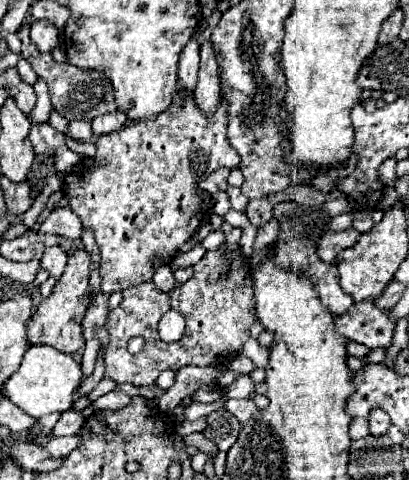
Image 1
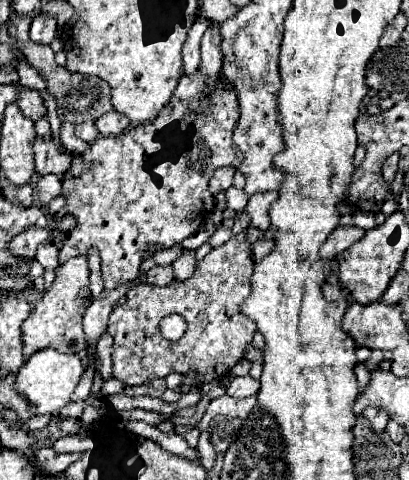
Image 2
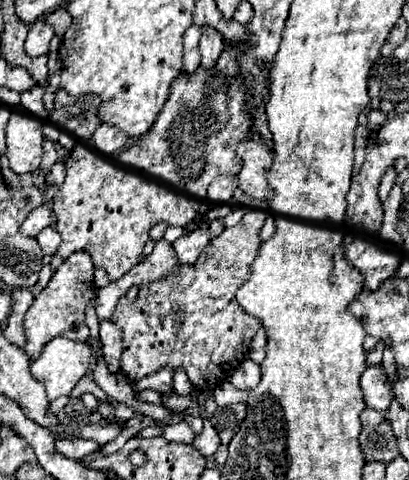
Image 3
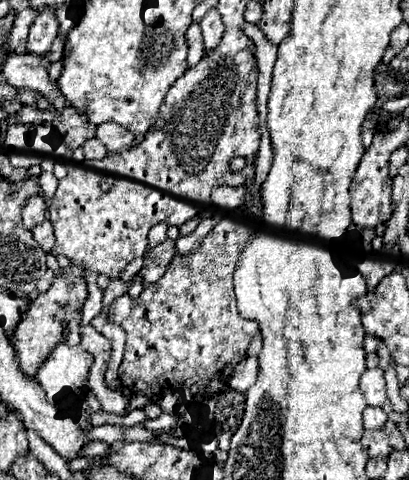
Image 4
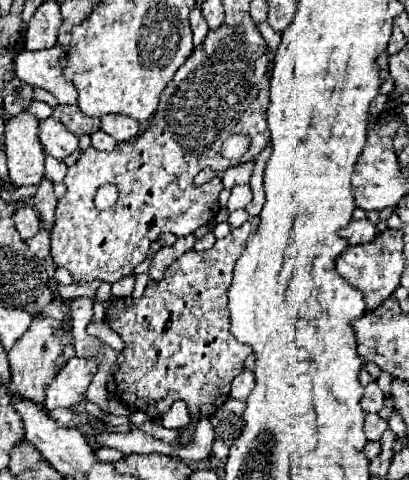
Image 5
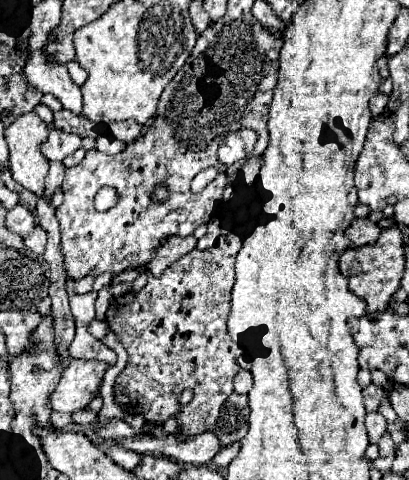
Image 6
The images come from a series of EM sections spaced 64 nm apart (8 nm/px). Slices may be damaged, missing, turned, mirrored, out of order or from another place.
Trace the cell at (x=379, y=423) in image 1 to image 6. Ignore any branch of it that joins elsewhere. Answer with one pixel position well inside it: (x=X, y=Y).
(x=373, y=395)

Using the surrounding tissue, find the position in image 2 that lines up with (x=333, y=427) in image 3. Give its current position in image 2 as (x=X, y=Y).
(x=329, y=437)

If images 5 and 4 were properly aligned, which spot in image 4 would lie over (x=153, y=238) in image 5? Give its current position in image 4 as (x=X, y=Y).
(x=155, y=228)

